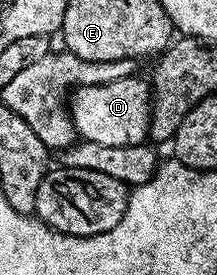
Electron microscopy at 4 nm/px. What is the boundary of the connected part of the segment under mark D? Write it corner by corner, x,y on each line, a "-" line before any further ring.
140,76
120,78
102,86
82,86
71,98
73,126
84,141
95,144
142,145
149,138
150,113
151,86

